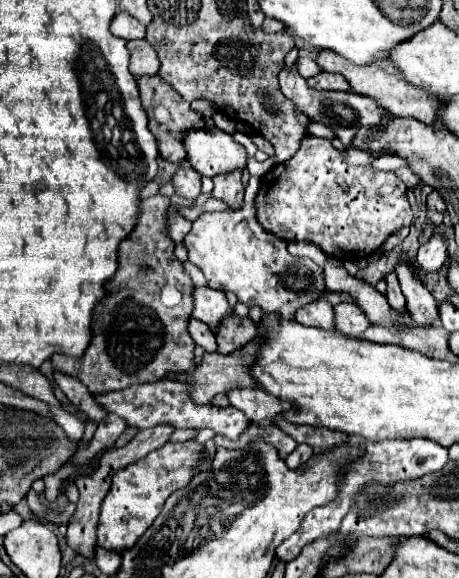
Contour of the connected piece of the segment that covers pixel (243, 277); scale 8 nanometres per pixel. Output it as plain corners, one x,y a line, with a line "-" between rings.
251,176
248,185
245,187
242,210
240,212
208,212
208,214
202,214
196,222
192,222
192,230
186,234
184,244
188,248
190,262
196,264
204,272
210,288
224,290
224,292
230,290
238,296
238,302
242,302
246,306
260,306
262,318
266,314
278,314
280,320
294,320
296,310
318,300
326,292
326,286
322,286
324,284
324,270
318,264
314,264
310,258
292,256
286,250
284,240
266,232
260,226
260,222
256,220
254,200
259,189
260,178

